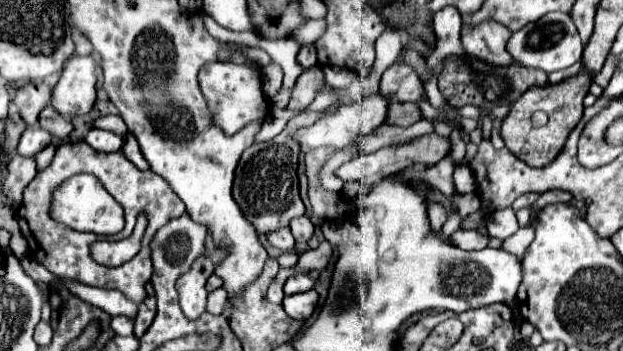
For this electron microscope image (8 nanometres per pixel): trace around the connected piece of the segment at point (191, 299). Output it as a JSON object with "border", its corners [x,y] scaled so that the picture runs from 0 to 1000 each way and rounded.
{"border":[[[339,687],[329,698],[329,721],[310,749],[307,772],[287,789],[284,829],[287,829],[287,863],[300,909],[319,909],[329,892],[332,869],[332,823],[329,806],[335,783],[342,778],[342,761],[352,738],[358,738],[358,715],[348,709]]]}

